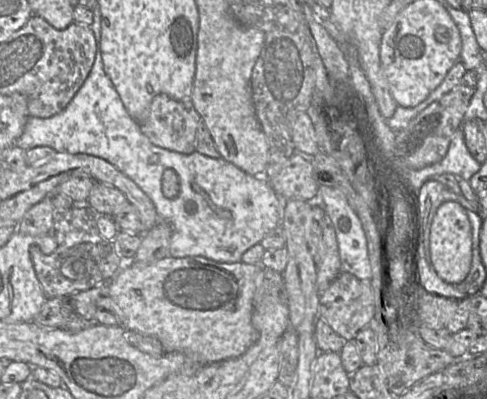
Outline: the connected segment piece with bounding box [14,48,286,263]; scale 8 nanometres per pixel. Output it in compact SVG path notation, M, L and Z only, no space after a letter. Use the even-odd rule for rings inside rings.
M99 48L88 77L68 105L51 117L29 116L14 144L24 150L36 146L50 146L57 152L85 153L113 164L151 199L160 222L166 222L172 227L170 257L201 256L216 262L239 262L248 249L260 243L282 222L283 205L286 200L276 194L269 179L263 174L247 174L222 158L214 159L198 152L185 155L153 145L142 133L140 123L127 112L111 79L104 71Z

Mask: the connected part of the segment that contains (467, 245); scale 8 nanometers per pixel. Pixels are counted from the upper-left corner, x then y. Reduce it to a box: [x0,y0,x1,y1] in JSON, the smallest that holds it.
[430,201,471,284]

